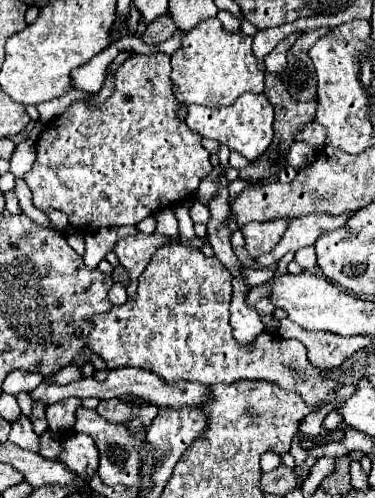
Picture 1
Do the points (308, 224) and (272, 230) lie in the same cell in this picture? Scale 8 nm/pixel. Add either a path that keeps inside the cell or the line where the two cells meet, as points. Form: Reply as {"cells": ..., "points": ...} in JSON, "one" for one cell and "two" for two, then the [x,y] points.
{"cells":"two","points":[[255,258],[270,254],[273,251],[292,220]]}

